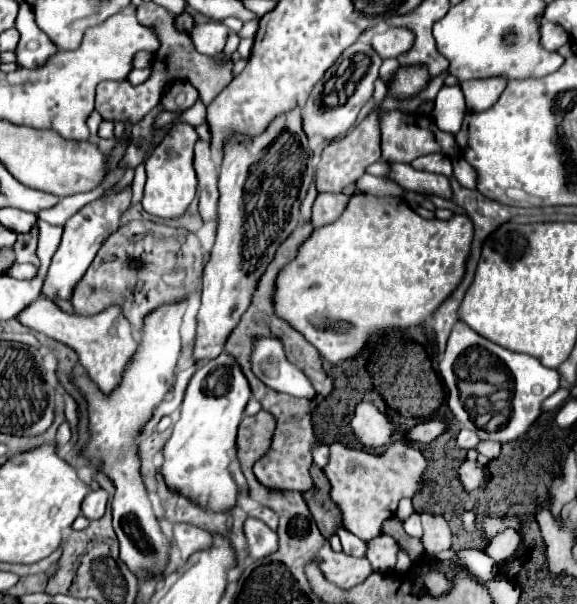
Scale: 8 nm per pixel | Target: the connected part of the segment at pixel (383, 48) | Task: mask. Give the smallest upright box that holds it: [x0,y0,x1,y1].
[371,26,415,58]

